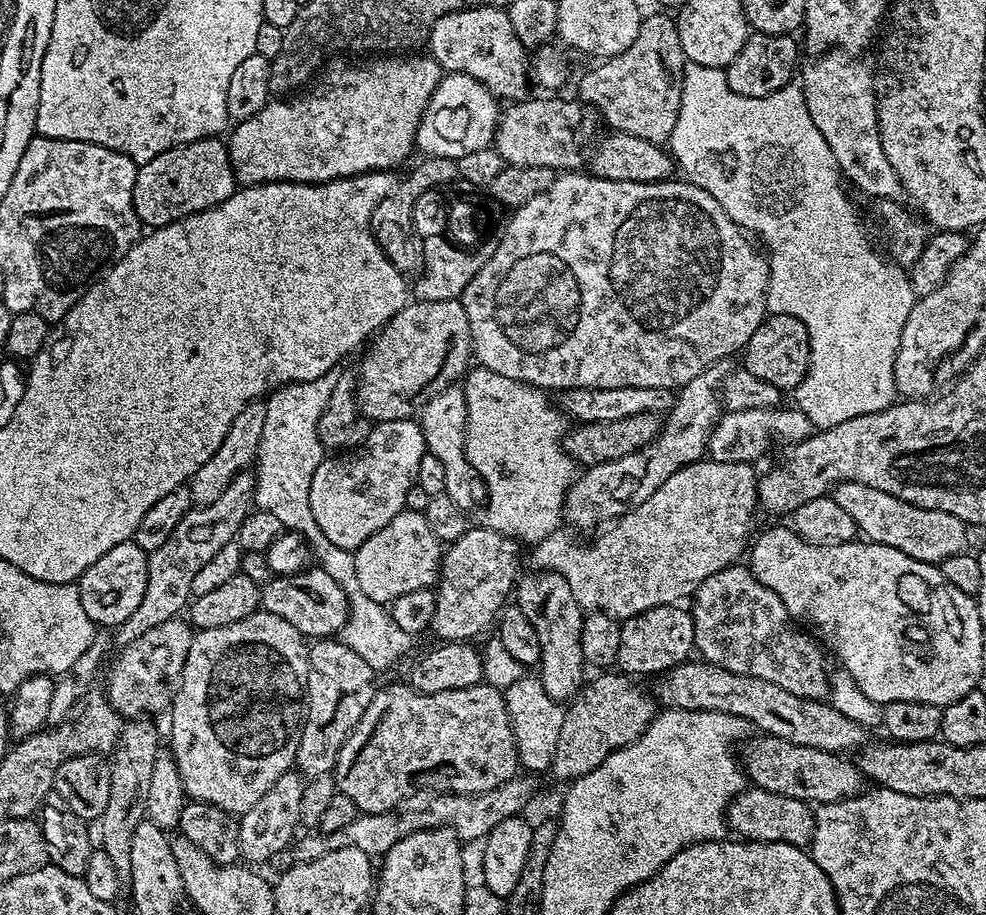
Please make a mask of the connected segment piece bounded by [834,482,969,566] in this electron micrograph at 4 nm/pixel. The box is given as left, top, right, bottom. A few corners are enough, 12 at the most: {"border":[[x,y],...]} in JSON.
{"border":[[842,482],[865,541],[939,566],[965,551],[954,514]]}

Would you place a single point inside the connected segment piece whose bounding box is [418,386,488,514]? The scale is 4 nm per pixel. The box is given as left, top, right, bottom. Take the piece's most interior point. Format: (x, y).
(443, 419)

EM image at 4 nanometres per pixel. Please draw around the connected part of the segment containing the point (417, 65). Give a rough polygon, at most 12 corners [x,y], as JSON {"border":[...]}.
{"border":[[431,54],[329,59],[226,140],[237,185],[396,170]]}

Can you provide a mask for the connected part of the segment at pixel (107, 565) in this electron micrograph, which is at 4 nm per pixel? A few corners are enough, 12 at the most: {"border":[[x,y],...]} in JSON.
{"border":[[132,540],[79,578],[101,629],[120,627],[146,594],[148,553]]}

